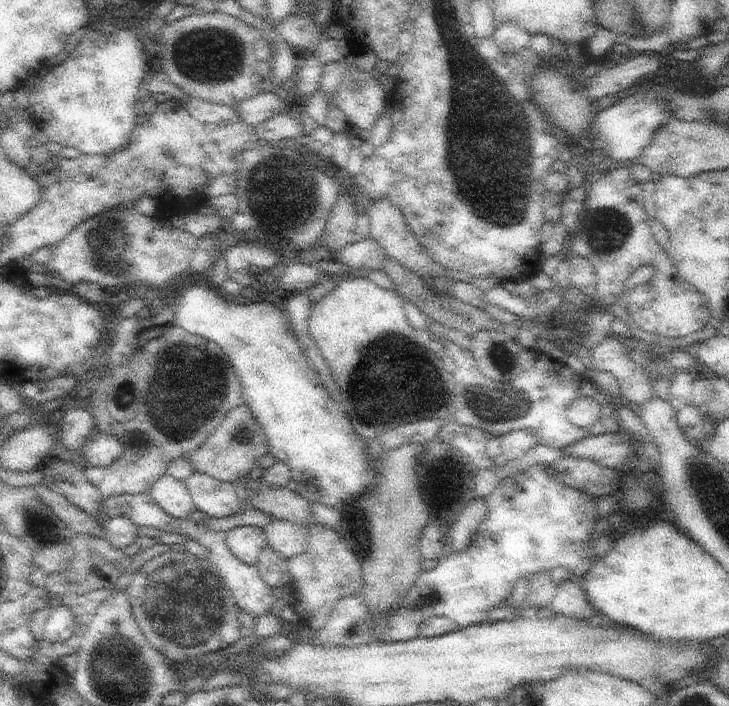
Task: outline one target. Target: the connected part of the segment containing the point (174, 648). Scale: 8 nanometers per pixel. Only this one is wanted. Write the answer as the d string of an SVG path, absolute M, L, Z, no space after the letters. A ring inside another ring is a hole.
M186 550L157 555L133 574L126 590L140 630L160 652L177 664L188 663L203 658L205 654L224 650L241 638L239 616L242 610L210 559L200 558Z

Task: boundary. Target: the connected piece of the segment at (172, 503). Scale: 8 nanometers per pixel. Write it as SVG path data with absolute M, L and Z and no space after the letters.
M168 473L153 486L150 496L164 512L177 519L186 518L197 509L186 483Z

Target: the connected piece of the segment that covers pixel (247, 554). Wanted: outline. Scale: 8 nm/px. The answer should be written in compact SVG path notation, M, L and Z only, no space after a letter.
M242 525L225 533L228 548L242 561L256 565L262 551L269 545L266 531L256 525Z

